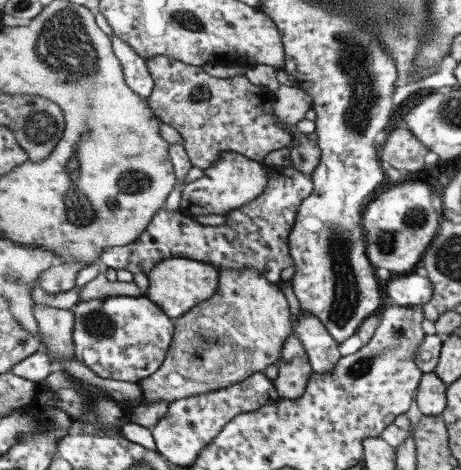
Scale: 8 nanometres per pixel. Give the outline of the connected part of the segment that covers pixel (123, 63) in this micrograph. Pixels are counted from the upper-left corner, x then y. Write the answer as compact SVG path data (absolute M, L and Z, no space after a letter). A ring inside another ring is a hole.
M114 34L109 36L111 50L117 58L125 84L141 98L146 98L152 91L152 78L148 73L145 59L139 57L131 47L123 43Z

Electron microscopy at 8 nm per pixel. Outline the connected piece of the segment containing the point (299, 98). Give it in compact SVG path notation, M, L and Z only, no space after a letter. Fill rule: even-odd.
M280 86L273 92L273 114L283 125L295 127L297 122L304 120L303 115L311 107L306 94L298 87Z

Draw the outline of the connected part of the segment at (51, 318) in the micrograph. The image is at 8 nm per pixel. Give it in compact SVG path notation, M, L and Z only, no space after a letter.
M34 304L32 315L36 320L40 342L50 352L52 360L75 358L72 343L74 315L71 309L51 308Z

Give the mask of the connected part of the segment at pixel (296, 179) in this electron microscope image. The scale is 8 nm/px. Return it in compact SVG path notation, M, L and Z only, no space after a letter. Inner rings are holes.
M288 162L275 167L265 164L264 169L264 189L247 204L224 214L223 224L200 225L179 210L167 211L162 207L151 217L139 236L128 245L106 248L98 261L109 266L111 272L121 269L131 274L142 272L146 275L161 260L183 258L197 260L217 270L255 270L268 281L277 282L281 270L292 264L288 253L288 236L300 202L312 191L312 182L310 177L296 171Z

